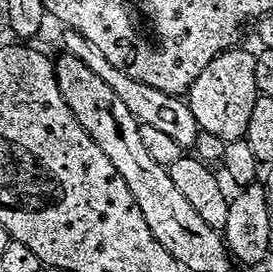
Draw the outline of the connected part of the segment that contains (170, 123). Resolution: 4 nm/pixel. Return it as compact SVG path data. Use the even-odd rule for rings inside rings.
M71 31L65 32L65 34L63 48L78 59L82 59L82 63L86 63L88 69L103 79L141 124L155 127L158 131L165 132L167 136L173 136L174 141L182 149L188 149L197 141L198 135L200 136L200 128L194 118L194 113L190 111L187 100L177 94L162 92L156 87L130 78L130 75L126 75L114 63L109 62L106 55L90 40Z

